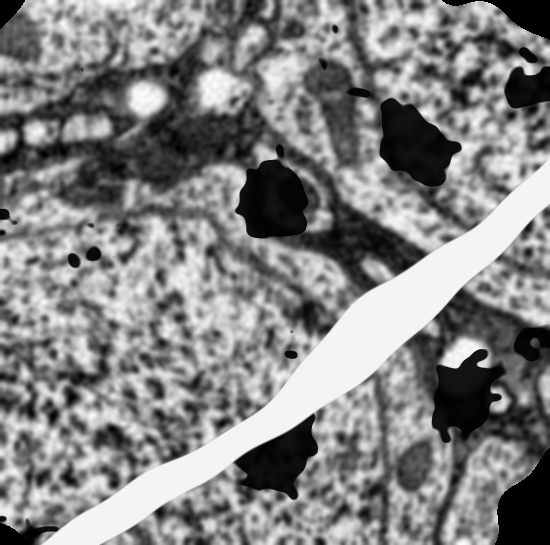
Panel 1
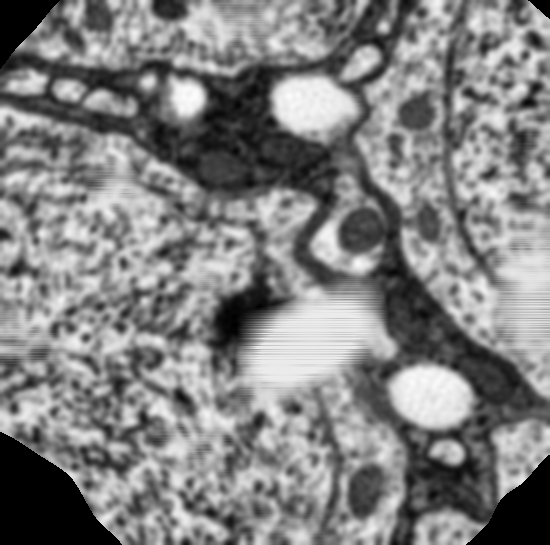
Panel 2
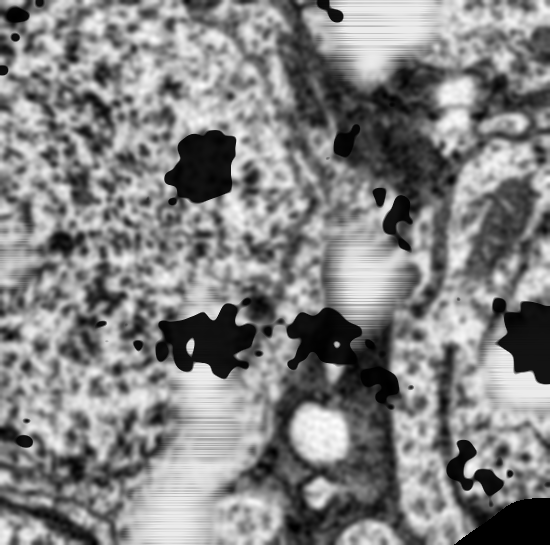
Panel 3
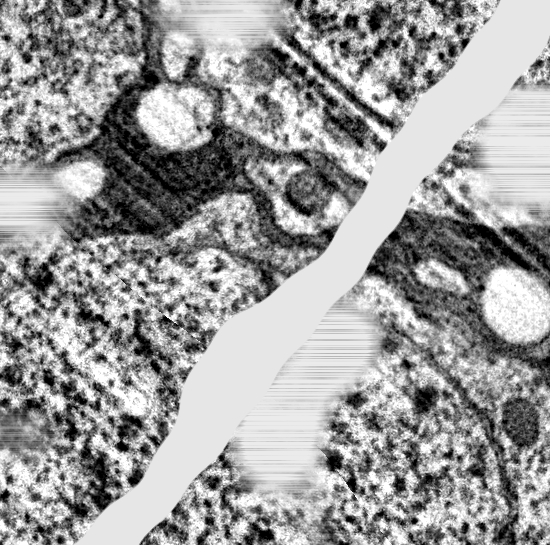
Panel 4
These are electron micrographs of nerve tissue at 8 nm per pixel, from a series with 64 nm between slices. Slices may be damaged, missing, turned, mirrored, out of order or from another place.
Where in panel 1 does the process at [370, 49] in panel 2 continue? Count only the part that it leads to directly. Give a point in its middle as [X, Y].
[252, 39]

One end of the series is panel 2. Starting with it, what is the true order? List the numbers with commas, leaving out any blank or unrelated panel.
2, 4, 1, 3

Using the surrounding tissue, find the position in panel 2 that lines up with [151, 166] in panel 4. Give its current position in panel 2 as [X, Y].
[256, 129]

